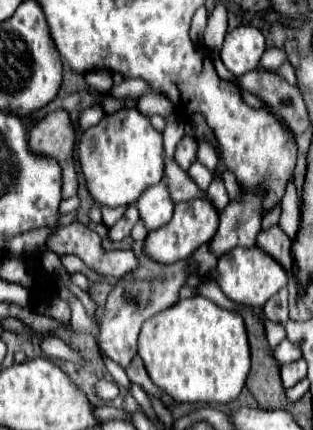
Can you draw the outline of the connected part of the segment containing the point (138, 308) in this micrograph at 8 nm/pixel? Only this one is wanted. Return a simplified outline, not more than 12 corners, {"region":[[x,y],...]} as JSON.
{"region":[[130,233],[138,267],[110,291],[98,351],[120,367],[136,355],[144,321],[174,307],[190,259],[162,265]]}

